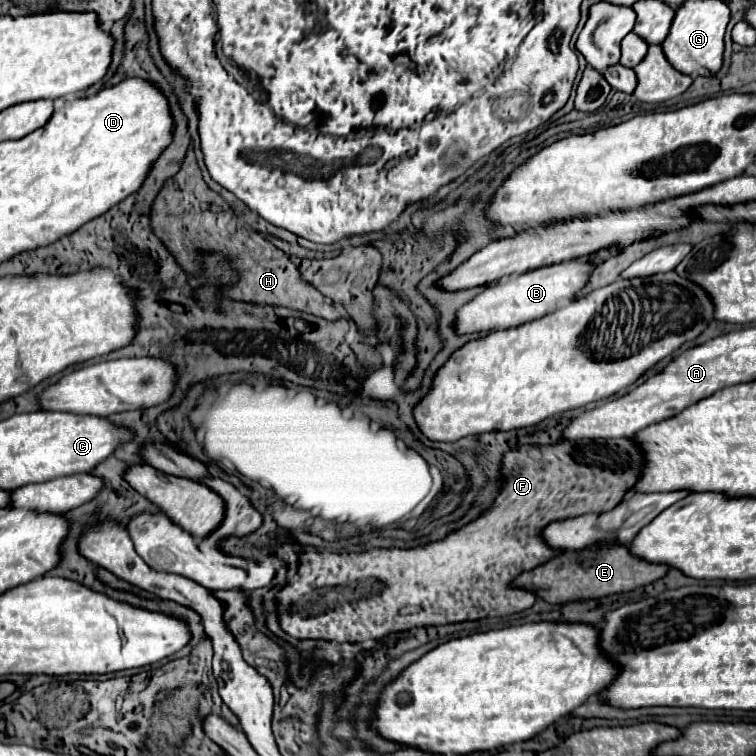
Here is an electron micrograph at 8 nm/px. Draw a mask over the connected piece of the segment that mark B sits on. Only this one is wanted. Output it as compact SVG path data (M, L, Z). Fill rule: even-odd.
M575 258L561 264L537 268L525 274L509 276L509 282L497 282L485 288L479 296L475 296L469 304L457 310L453 328L457 334L473 334L473 332L493 332L503 328L515 328L529 320L537 320L553 310L557 310L559 300L573 298L579 292L591 272L591 264L587 258Z

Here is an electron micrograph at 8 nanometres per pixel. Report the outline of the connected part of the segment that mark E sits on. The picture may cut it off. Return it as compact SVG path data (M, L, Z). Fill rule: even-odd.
M601 546L601 548L593 548L591 552L555 556L549 562L517 576L511 586L529 590L549 604L567 604L567 602L597 600L611 594L631 592L639 586L647 586L663 578L665 574L667 574L667 566L639 560L629 552L627 546Z

